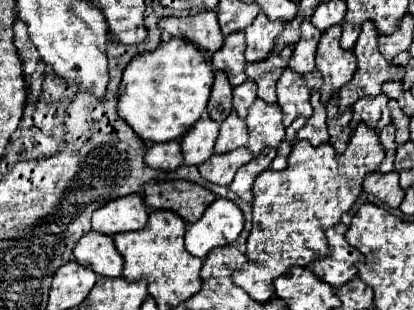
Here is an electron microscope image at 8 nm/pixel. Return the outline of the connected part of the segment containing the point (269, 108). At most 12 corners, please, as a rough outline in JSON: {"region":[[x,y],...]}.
{"region":[[260,98],[248,108],[248,150],[284,140],[282,110]]}

